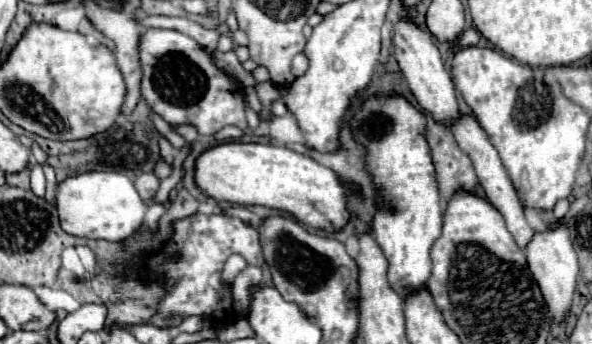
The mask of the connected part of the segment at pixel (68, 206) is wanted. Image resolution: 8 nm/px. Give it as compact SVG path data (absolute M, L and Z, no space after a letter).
M89 171L69 177L59 183L59 193L55 201L63 231L87 239L125 241L143 225L147 213L147 205L139 197L135 181L115 171Z

